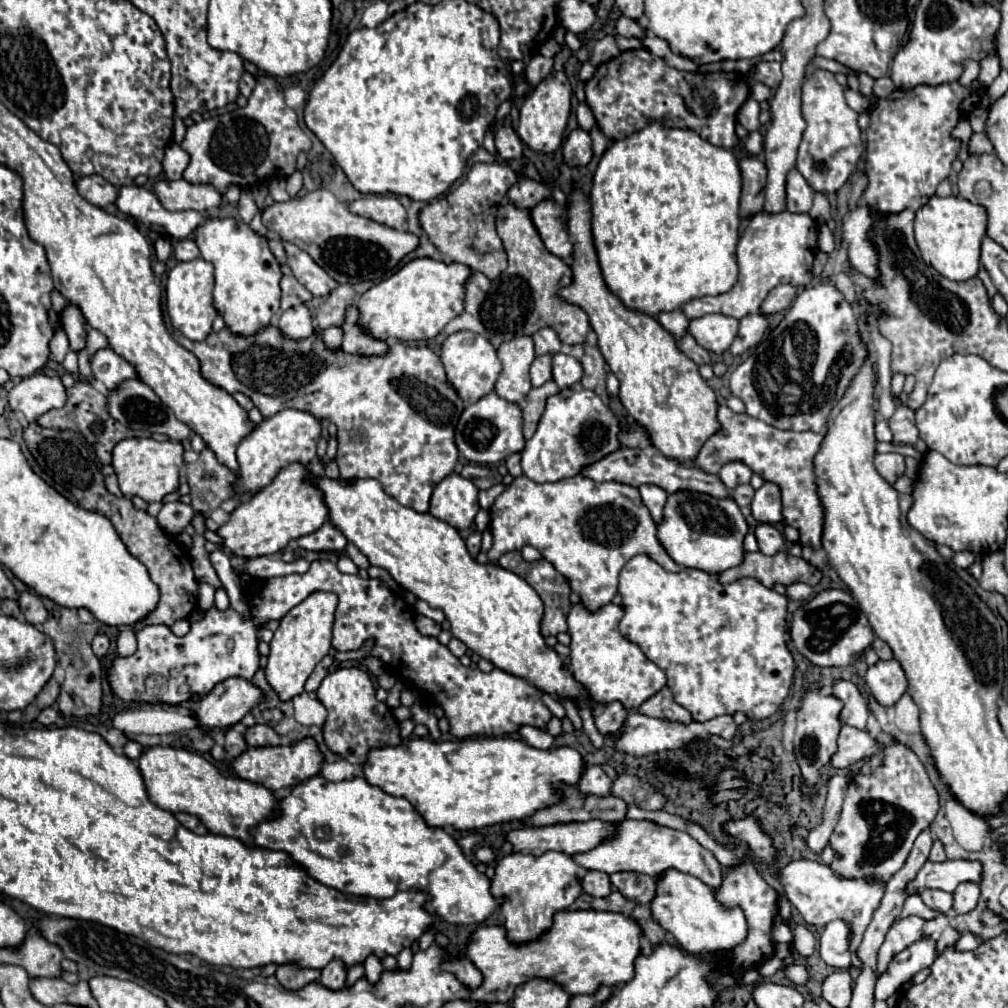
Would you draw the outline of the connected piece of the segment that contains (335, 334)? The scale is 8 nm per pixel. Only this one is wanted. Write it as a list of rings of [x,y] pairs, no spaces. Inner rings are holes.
[[[330,327],[330,329],[322,331],[322,339],[324,339],[326,347],[330,347],[330,349],[334,351],[334,349],[338,349],[340,343],[342,343],[342,329],[338,329],[338,327]]]

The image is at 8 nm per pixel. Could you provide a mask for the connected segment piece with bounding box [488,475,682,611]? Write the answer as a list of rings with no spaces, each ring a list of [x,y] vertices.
[[[520,475],[490,507],[490,531],[494,535],[494,543],[488,551],[488,561],[494,563],[506,551],[520,551],[524,545],[534,545],[542,553],[542,557],[570,581],[572,591],[582,597],[582,603],[590,611],[598,611],[600,607],[610,603],[610,599],[618,591],[618,573],[638,553],[648,553],[666,571],[682,571],[682,567],[666,553],[666,549],[658,541],[658,525],[654,523],[650,511],[646,511],[638,489],[624,483],[596,483],[592,479],[586,479],[584,475],[576,475],[556,483],[534,483],[526,475]]]

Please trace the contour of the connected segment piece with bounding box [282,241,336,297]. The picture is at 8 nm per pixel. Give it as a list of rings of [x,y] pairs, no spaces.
[[[282,241],[286,255],[288,255],[288,265],[294,273],[294,277],[314,295],[314,297],[326,297],[330,291],[336,287],[336,281],[322,269],[306,251],[302,251],[298,245],[290,241]]]

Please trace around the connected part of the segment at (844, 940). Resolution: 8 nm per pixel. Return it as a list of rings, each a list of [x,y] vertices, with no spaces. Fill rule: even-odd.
[[[840,919],[826,925],[820,937],[820,955],[830,967],[834,969],[850,967],[850,953],[848,953],[850,937],[852,937],[850,929]]]

